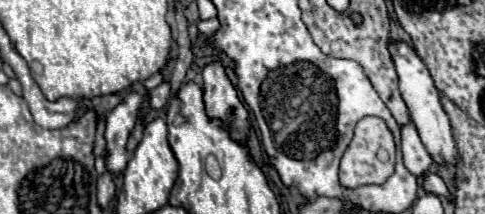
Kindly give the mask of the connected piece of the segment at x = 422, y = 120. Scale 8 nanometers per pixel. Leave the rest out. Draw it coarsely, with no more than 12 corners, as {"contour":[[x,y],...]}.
{"contour":[[404,41],[390,43],[402,99],[426,151],[458,165],[440,93]]}

